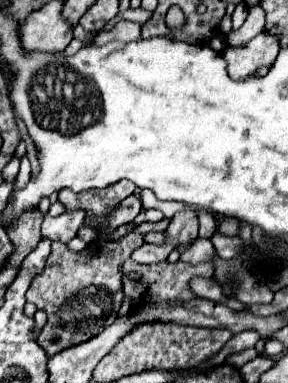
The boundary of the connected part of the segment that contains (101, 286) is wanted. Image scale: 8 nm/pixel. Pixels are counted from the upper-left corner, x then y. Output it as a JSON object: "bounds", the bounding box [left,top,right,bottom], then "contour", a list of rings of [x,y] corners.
{"bounds":[26,219,168,357],"contour":[[[162,219],[158,223],[144,221],[138,225],[138,229],[130,235],[126,235],[120,241],[106,241],[96,239],[88,249],[76,253],[66,247],[66,243],[54,241],[52,253],[46,261],[44,271],[40,277],[34,277],[26,299],[32,301],[38,309],[46,311],[48,323],[42,327],[42,333],[38,337],[40,347],[46,351],[48,357],[88,341],[90,337],[96,337],[106,325],[112,325],[112,317],[118,317],[124,291],[122,291],[122,261],[126,261],[134,249],[138,249],[144,243],[144,235],[150,231],[166,231],[168,219]]]}

